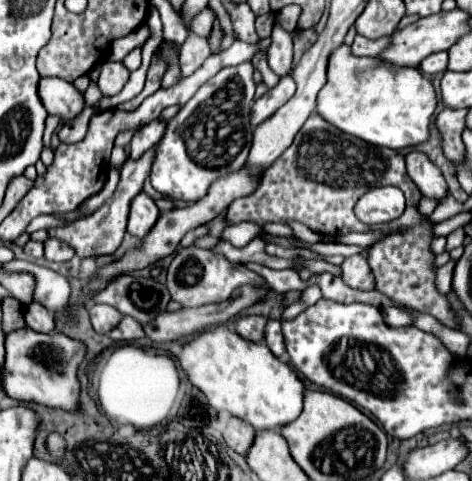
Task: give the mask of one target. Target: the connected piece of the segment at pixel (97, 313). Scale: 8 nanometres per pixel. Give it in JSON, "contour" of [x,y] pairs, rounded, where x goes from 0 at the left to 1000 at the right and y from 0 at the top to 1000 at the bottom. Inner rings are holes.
{"contour":[[[216,630],[191,634],[186,651],[191,651],[191,667],[199,672],[195,680],[203,692],[233,692],[258,663],[258,655],[242,638],[229,638]]]}

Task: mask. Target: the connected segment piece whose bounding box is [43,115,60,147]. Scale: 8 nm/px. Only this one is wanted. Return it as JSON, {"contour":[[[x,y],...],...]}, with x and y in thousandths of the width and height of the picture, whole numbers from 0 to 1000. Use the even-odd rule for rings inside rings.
{"contour":[[[104,239],[100,243],[97,256],[95,256],[95,272],[91,281],[93,304],[108,306],[108,287],[125,254],[127,254],[127,245],[121,241]]]}

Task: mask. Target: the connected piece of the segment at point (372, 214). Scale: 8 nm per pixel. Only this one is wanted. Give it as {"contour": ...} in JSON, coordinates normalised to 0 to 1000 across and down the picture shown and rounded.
{"contour":[[[797,389],[754,422],[754,451],[780,468],[826,464],[856,443],[856,405],[839,389]]]}

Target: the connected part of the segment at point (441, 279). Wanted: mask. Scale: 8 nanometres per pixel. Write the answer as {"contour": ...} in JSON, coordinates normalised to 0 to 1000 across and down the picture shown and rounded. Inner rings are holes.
{"contour":[[[949,543],[941,555],[924,563],[919,593],[936,613],[949,613],[949,605],[958,601],[958,555],[962,555],[962,543]]]}

